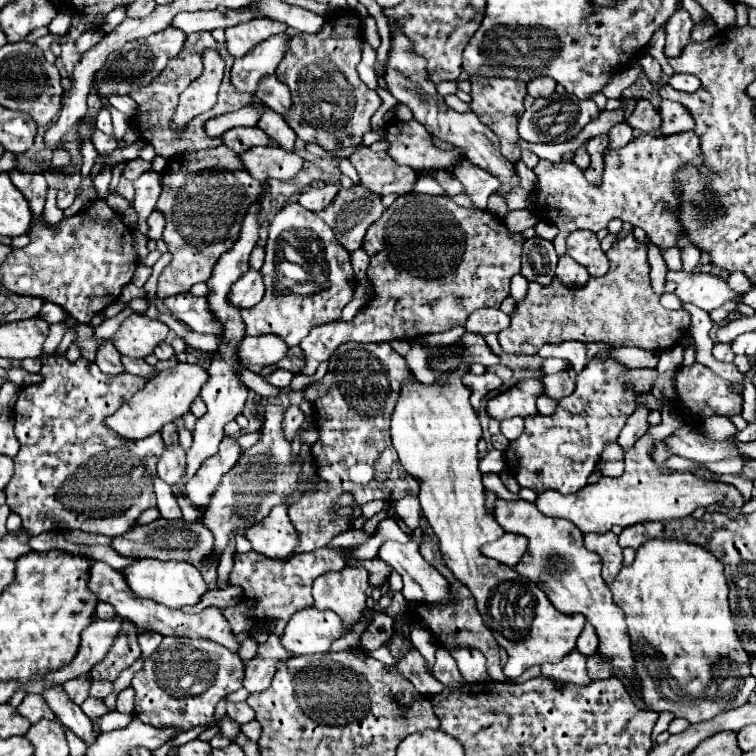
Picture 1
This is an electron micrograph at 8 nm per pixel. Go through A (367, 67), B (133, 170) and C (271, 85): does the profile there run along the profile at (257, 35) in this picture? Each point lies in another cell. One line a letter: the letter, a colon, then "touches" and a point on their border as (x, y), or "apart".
A: apart
B: apart
C: apart

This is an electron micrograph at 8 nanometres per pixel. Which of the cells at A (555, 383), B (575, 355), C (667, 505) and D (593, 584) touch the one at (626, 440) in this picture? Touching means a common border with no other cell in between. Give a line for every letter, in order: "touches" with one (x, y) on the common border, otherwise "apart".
A: apart
B: apart
C: touches (638, 438)
D: apart

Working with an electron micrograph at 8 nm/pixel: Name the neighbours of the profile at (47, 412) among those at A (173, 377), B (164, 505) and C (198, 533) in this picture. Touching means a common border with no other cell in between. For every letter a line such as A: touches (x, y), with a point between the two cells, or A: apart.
A: touches (118, 409)
B: touches (154, 491)
C: touches (126, 532)

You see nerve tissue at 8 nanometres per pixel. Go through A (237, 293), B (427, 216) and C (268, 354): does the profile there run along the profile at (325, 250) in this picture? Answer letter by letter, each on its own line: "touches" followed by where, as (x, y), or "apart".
A: touches (263, 288)
B: touches (319, 325)
C: touches (271, 333)

